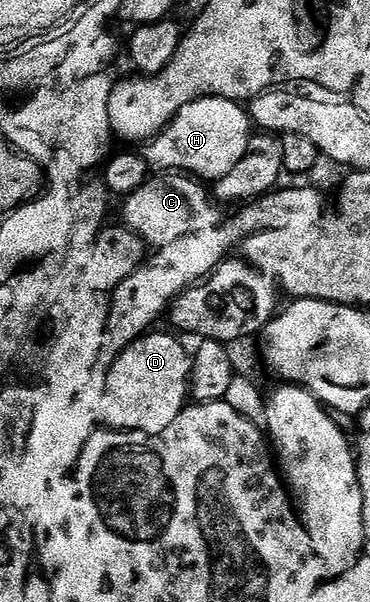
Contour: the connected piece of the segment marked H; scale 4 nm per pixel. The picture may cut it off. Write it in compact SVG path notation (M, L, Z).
M199 98L173 114L171 122L164 127L158 138L158 142L164 145L160 150L160 158L166 165L173 166L173 171L187 172L200 180L207 180L208 177L215 180L226 176L226 172L230 172L234 164L238 164L246 156L248 144L253 137L254 123L249 111L241 103L232 102L229 98Z

